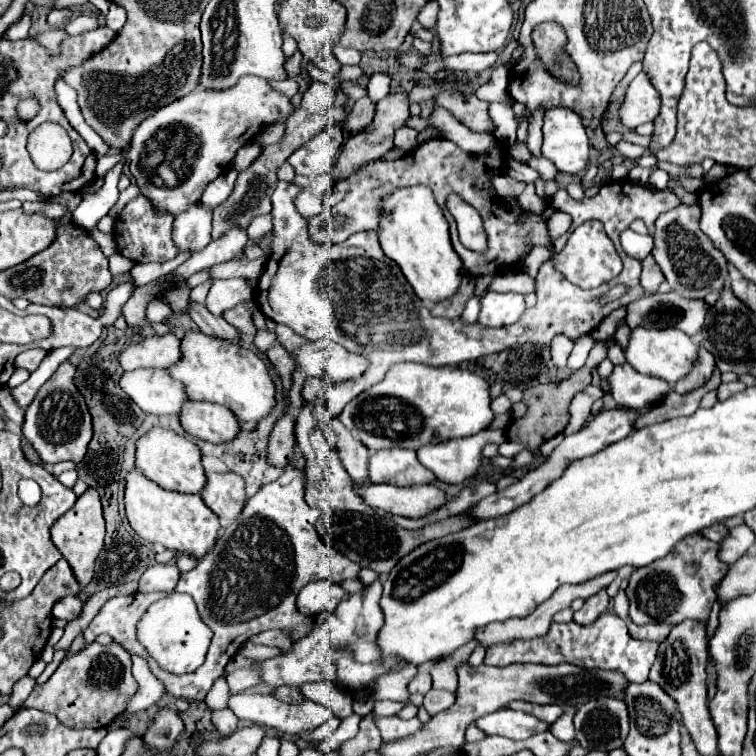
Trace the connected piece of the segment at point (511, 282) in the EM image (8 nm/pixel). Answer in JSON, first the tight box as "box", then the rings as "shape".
{"box":[488,270,536,295],"shape":[[[510,270],[506,274],[498,274],[488,290],[520,292],[520,294],[526,295],[536,292],[536,282],[534,282],[534,278],[530,278],[528,274],[524,274],[520,270]]]}

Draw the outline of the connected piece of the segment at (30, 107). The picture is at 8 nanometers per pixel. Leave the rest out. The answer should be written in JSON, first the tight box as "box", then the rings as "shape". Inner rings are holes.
{"box":[16,98,40,120],"shape":[[[28,98],[28,100],[22,100],[16,110],[20,120],[32,120],[40,112],[40,104],[36,102],[36,98]]]}

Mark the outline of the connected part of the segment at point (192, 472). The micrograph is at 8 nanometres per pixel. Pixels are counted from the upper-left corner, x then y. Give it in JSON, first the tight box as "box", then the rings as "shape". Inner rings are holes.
{"box":[136,428,206,494],"shape":[[[152,428],[136,442],[136,468],[140,468],[150,480],[154,480],[158,486],[174,492],[184,494],[198,494],[202,486],[206,484],[206,476],[200,464],[200,450],[198,446],[166,428]]]}

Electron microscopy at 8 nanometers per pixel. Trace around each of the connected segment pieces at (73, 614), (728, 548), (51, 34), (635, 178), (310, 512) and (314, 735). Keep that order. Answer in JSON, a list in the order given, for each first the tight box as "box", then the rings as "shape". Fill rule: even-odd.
[{"box":[52,598,84,622],"shape":[[[62,598],[54,610],[52,610],[52,616],[54,618],[62,618],[66,622],[72,622],[76,618],[82,616],[82,610],[84,610],[84,602],[80,602],[78,598]]]},{"box":[718,524,754,564],"shape":[[[740,524],[728,530],[728,534],[720,540],[720,550],[718,550],[718,558],[724,560],[724,564],[732,564],[736,562],[740,556],[746,554],[746,550],[752,546],[754,542],[754,534],[748,526]]]},{"box":[34,30,68,56],"shape":[[[48,30],[48,32],[42,32],[42,34],[36,34],[34,38],[52,54],[52,56],[56,56],[56,54],[60,54],[60,44],[62,44],[62,40],[66,38],[68,34],[66,34],[66,30]]]},{"box":[629,165,657,185],"shape":[[[635,165],[630,171],[629,171],[629,180],[631,182],[634,182],[636,184],[645,185],[648,177],[650,174],[657,169],[657,167],[653,168],[644,168],[639,165]]]},{"box":[148,466,360,702],"shape":[[[286,466],[276,482],[264,484],[246,500],[238,522],[220,530],[214,550],[198,560],[194,570],[180,574],[176,592],[186,592],[194,598],[202,622],[214,636],[204,664],[190,674],[174,676],[156,668],[148,658],[152,674],[164,684],[168,694],[190,702],[202,702],[214,680],[222,676],[226,664],[250,636],[270,628],[282,628],[290,630],[290,636],[298,640],[316,626],[312,616],[302,616],[294,606],[300,588],[320,578],[334,584],[344,578],[356,578],[360,566],[326,546],[314,522],[316,512],[304,500],[304,472]]]},{"box":[308,716,340,742],"shape":[[[332,716],[328,722],[324,722],[322,726],[318,726],[316,730],[312,730],[312,732],[308,734],[308,740],[318,740],[318,742],[326,740],[326,738],[328,738],[336,728],[338,728],[338,724],[340,724],[340,718]]]}]

